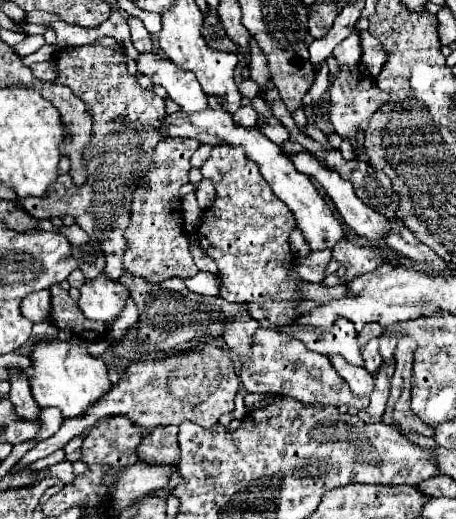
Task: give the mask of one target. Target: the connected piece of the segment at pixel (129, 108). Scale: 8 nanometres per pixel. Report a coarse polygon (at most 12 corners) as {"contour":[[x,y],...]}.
{"contour":[[102,37],[56,55],[92,117],[88,183],[70,173],[36,219],[72,215],[118,281],[164,99]]}

